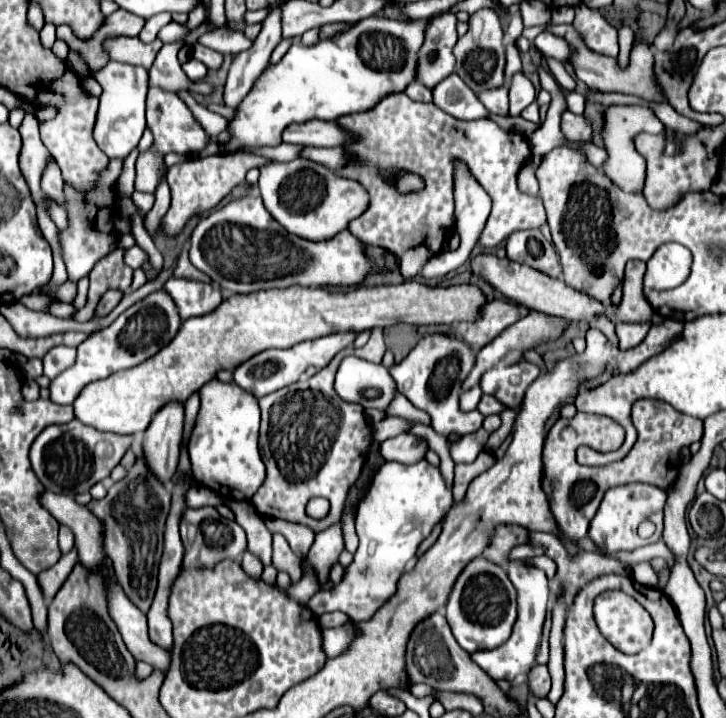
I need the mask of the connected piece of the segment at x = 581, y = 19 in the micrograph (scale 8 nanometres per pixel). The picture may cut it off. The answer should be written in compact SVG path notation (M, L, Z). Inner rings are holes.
M577 5L573 27L581 37L585 37L585 43L591 51L617 57L617 29L599 11L589 9L587 5Z

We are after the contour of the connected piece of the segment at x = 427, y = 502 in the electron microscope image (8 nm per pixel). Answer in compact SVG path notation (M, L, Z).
M425 459L413 465L401 465L395 461L383 463L357 509L355 527L359 533L359 547L353 561L345 567L343 579L331 589L315 593L307 607L315 617L327 611L343 611L355 623L371 619L397 591L399 577L405 573L411 559L417 559L419 545L431 535L433 527L445 519L451 507L453 493L439 467L433 467Z

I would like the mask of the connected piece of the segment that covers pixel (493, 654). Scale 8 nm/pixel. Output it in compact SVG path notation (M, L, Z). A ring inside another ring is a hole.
M513 561L509 565L509 579L517 589L517 603L519 603L519 615L517 623L513 627L511 637L497 649L491 651L477 651L471 655L471 659L491 677L491 679L507 679L513 681L519 673L529 673L531 667L535 665L535 657L541 645L541 633L543 633L543 623L547 615L547 601L549 601L549 583L547 577L543 575L541 569L529 567L523 561Z

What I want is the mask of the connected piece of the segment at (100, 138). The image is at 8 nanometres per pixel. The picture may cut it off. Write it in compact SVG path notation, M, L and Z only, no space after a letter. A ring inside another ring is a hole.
M109 61L103 69L93 71L91 77L97 79L103 87L103 93L99 97L97 123L93 129L95 143L109 159L125 159L137 147L145 131L145 99L149 89L149 73L143 67Z

